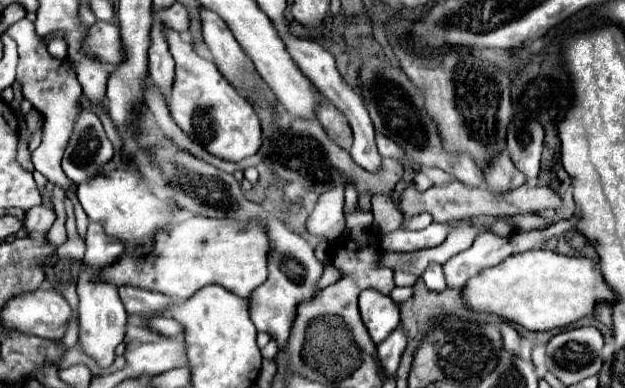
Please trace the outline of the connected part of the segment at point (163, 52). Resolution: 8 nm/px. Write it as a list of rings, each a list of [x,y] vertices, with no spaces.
[[[162,24],[152,26],[152,46],[150,46],[148,58],[150,58],[152,82],[160,88],[164,96],[168,96],[172,92],[172,82],[174,82],[174,60],[172,60],[172,54],[168,52]]]

